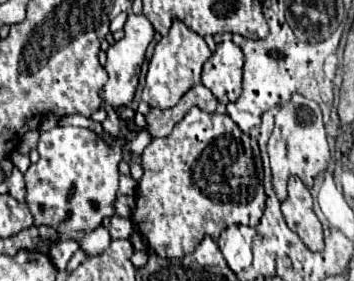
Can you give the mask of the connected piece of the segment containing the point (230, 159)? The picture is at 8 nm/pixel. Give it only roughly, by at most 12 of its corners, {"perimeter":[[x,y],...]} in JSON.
{"perimeter":[[192,108],[142,152],[132,222],[160,258],[220,238],[258,170],[228,114]]}

